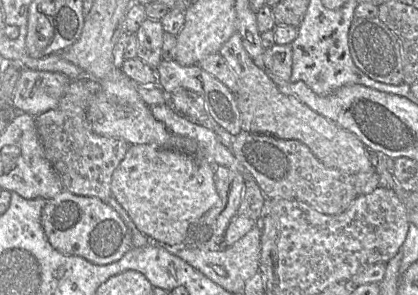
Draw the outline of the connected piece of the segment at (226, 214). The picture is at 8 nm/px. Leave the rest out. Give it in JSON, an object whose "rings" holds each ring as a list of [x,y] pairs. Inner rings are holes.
{"rings":[[[215,165],[214,182],[218,202],[192,223],[181,243],[189,249],[220,250],[225,230],[236,213],[243,195],[245,181],[241,173]]]}

